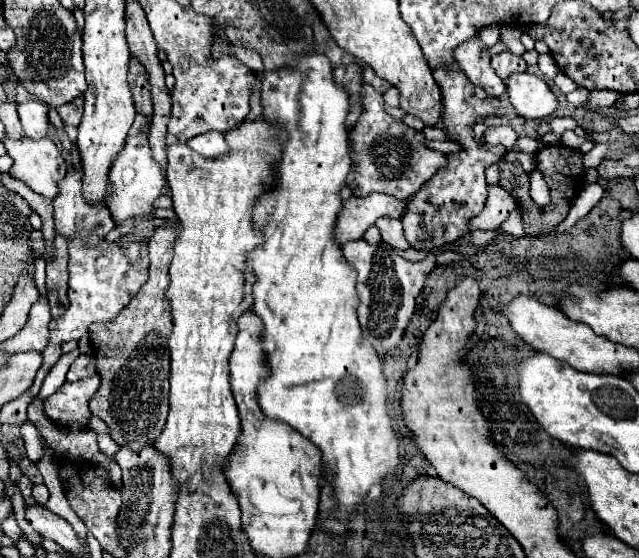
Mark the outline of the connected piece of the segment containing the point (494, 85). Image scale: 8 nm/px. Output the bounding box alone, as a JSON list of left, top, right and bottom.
[453,37,505,97]

